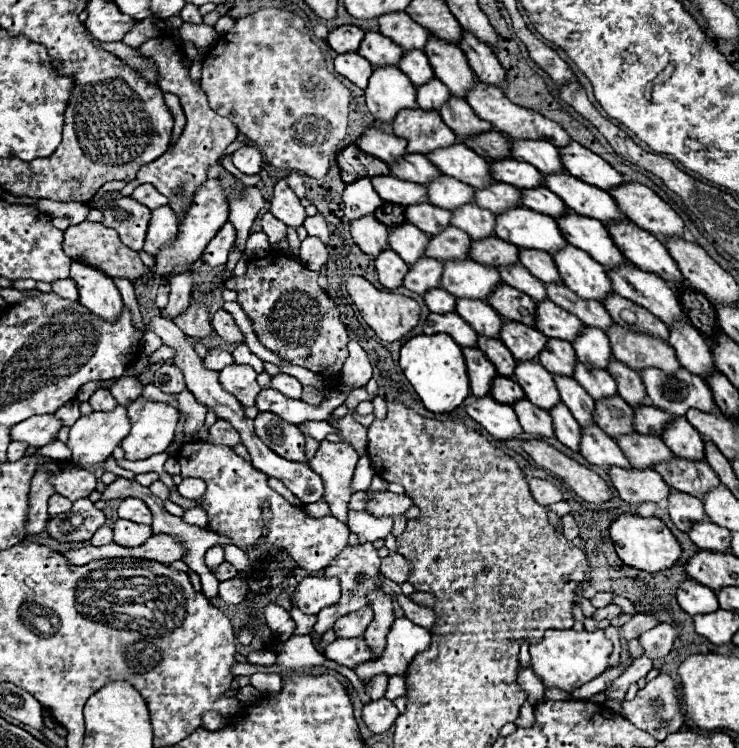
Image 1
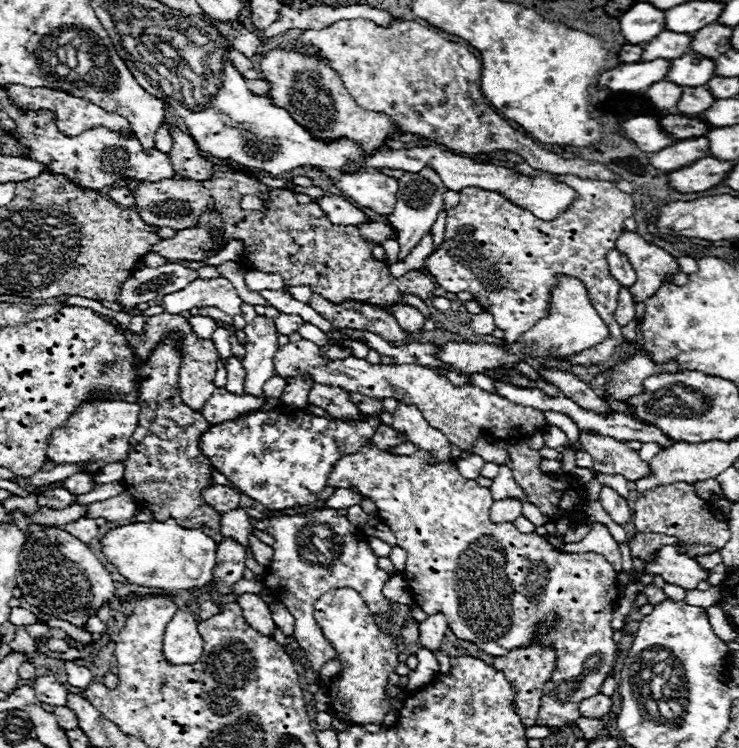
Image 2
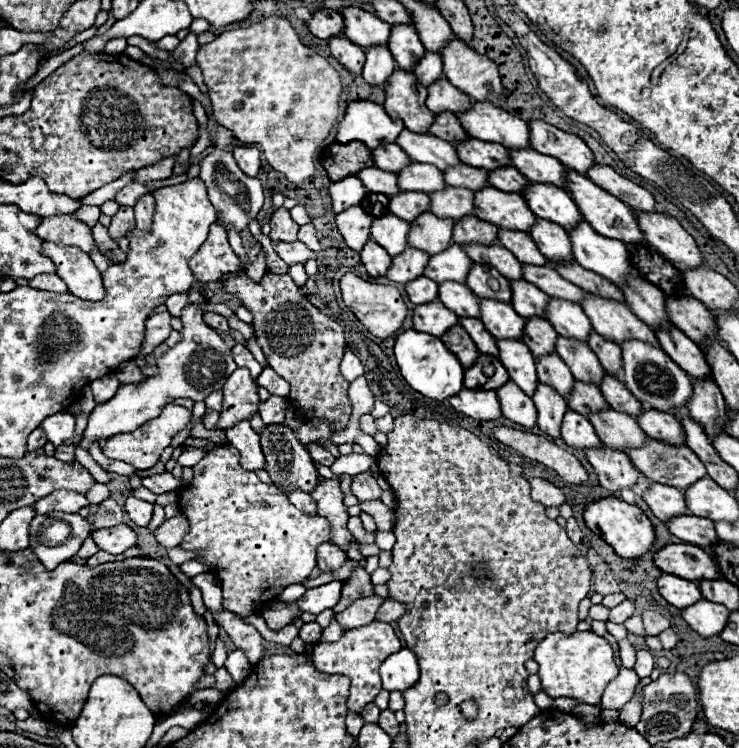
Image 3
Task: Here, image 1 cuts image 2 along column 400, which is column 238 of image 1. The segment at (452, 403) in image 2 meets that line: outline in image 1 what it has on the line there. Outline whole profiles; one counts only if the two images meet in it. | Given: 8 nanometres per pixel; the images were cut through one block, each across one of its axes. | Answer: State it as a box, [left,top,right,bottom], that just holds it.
[220,366,260,406]

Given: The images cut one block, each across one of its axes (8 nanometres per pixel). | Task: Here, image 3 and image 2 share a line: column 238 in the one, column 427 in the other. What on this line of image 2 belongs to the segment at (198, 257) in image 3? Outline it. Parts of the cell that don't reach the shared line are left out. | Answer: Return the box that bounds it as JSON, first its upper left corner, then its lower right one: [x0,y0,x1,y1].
[426,174,634,368]

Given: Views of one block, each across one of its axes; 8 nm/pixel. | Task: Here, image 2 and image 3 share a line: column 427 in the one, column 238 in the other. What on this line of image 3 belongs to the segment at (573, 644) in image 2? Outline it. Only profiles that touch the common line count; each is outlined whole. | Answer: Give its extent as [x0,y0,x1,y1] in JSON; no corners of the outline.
[180,446,330,616]

